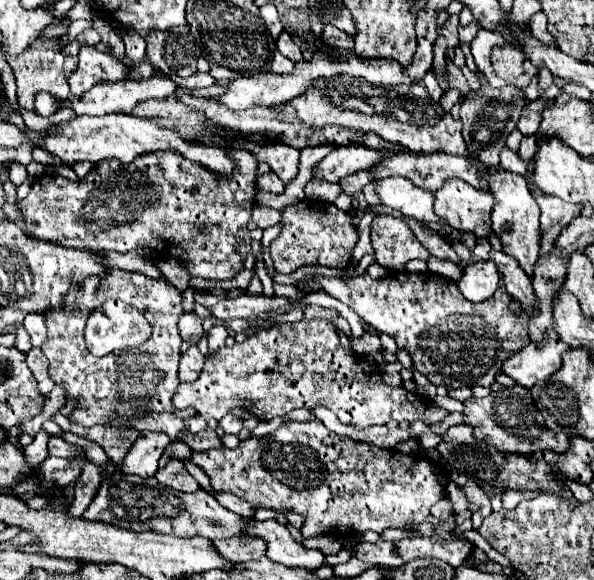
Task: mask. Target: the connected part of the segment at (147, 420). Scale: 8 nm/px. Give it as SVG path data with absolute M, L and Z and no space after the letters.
M152 412L152 414L146 414L142 418L138 416L138 418L130 420L130 426L138 428L138 430L162 430L170 436L172 442L178 440L180 430L186 430L182 418L168 414L168 412Z

